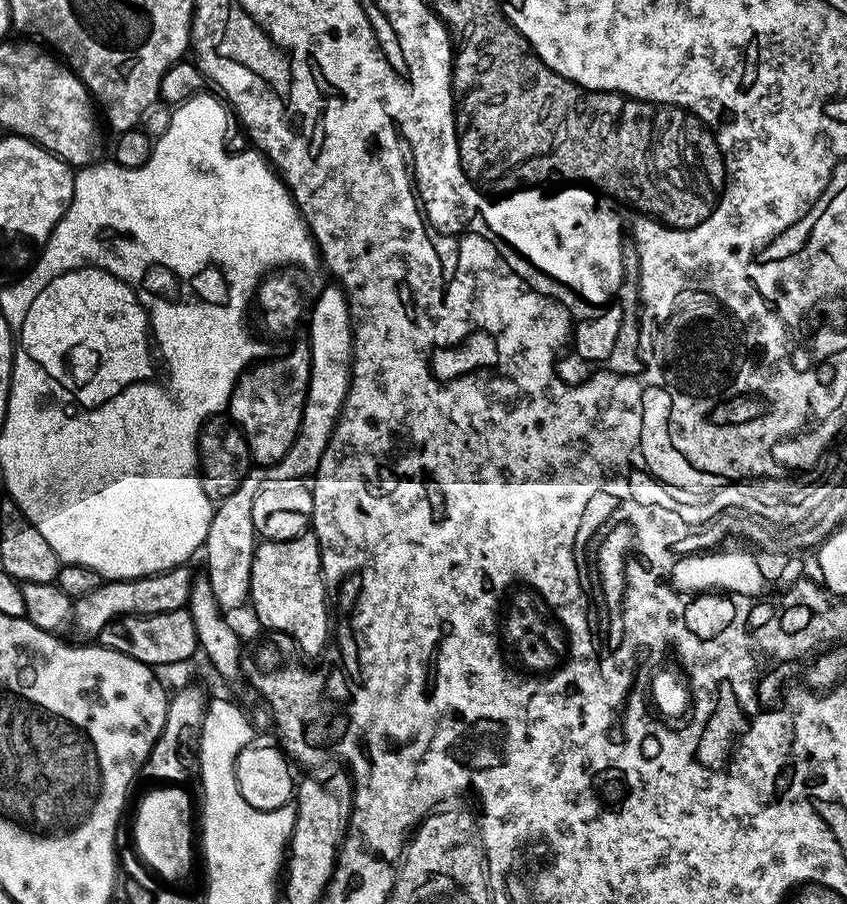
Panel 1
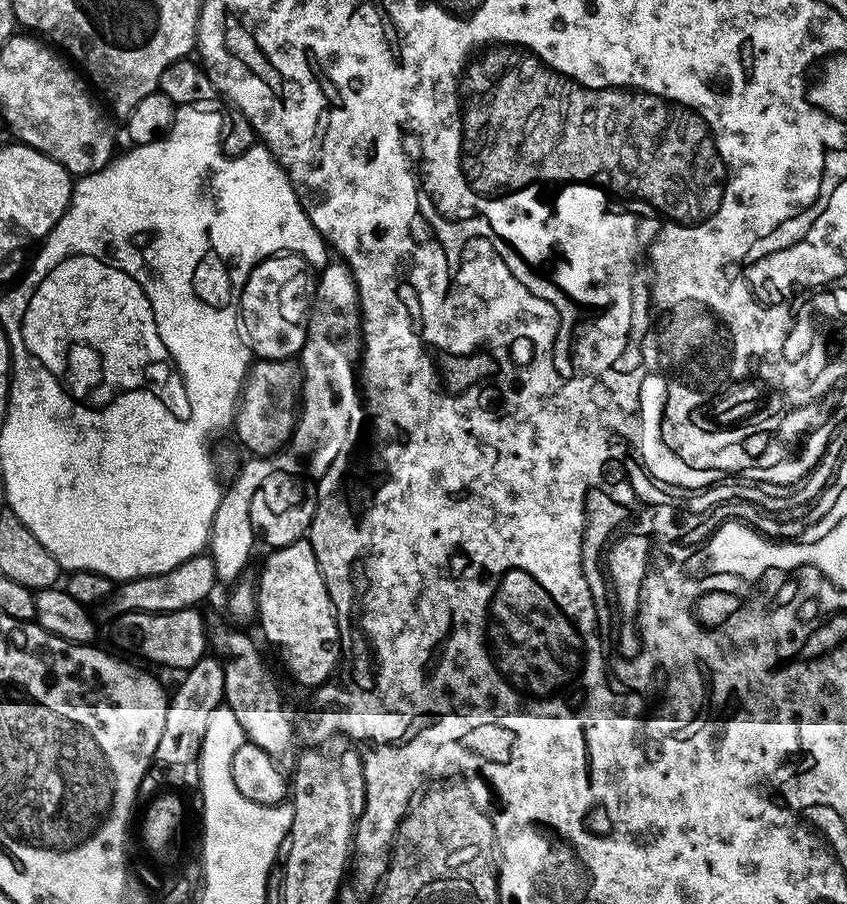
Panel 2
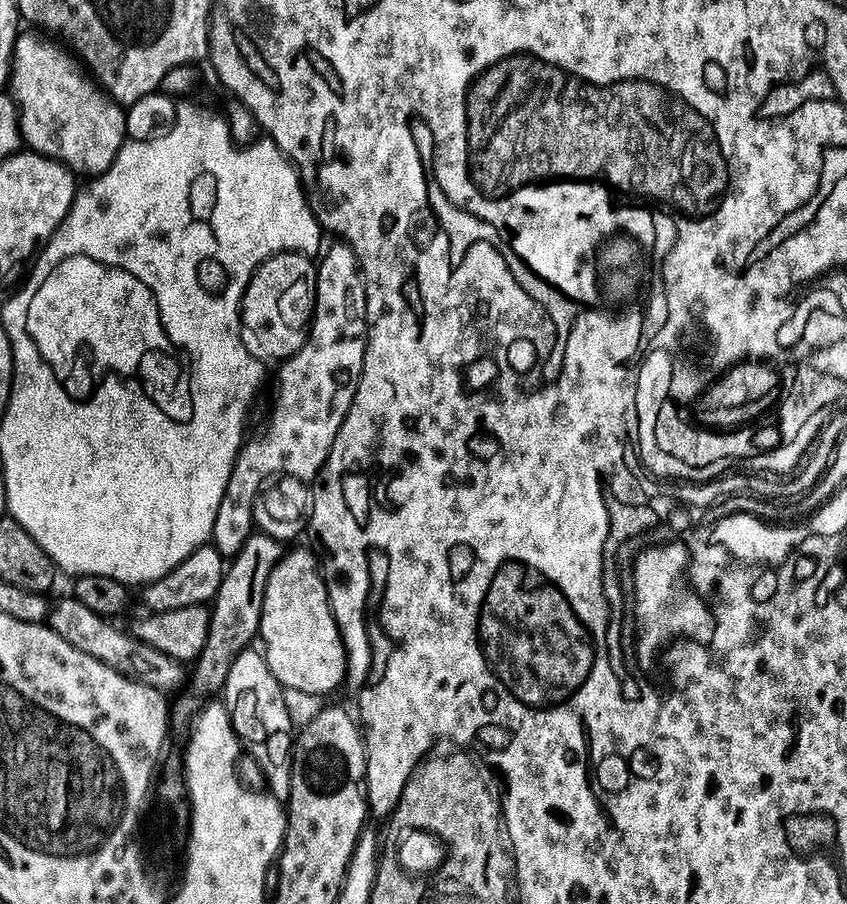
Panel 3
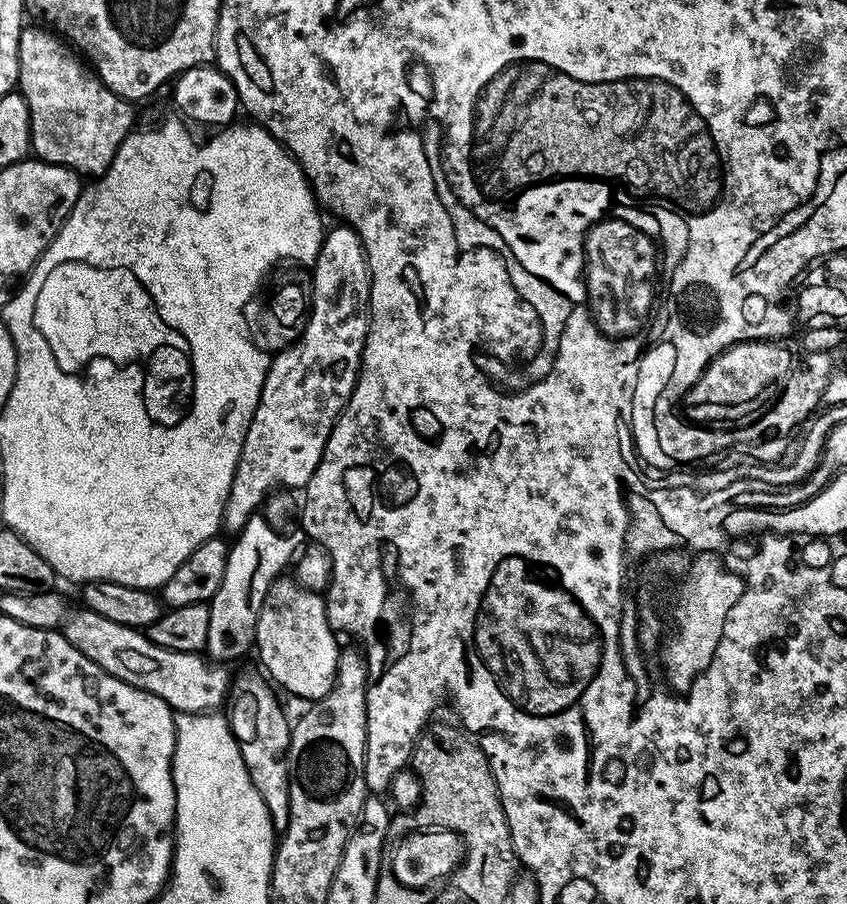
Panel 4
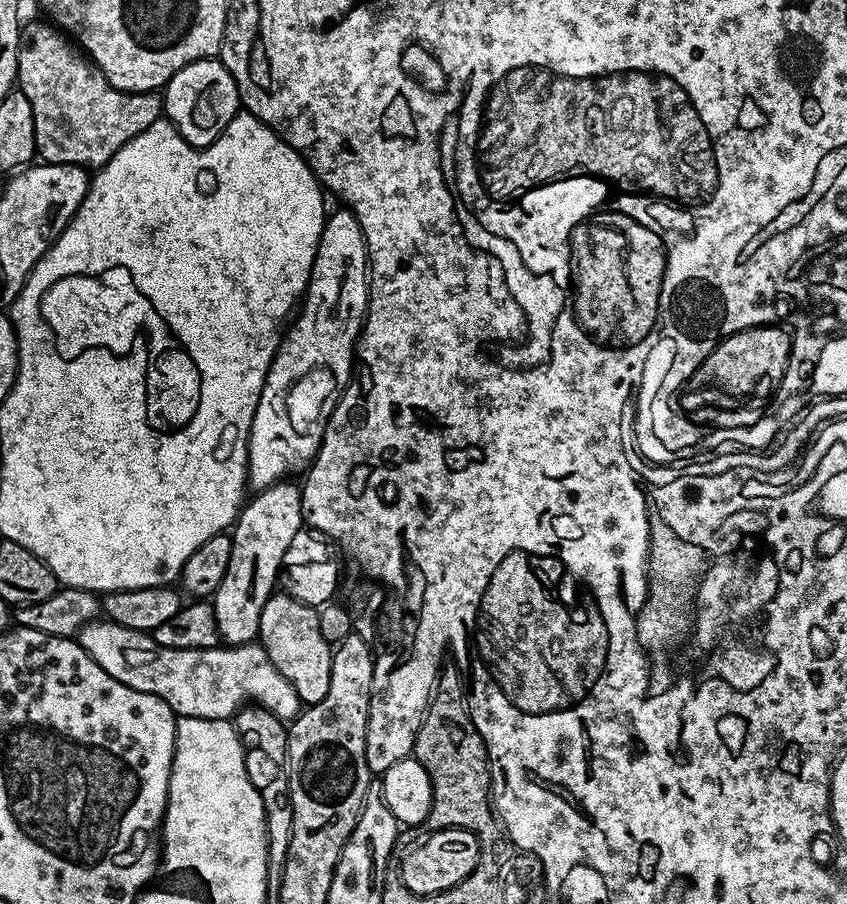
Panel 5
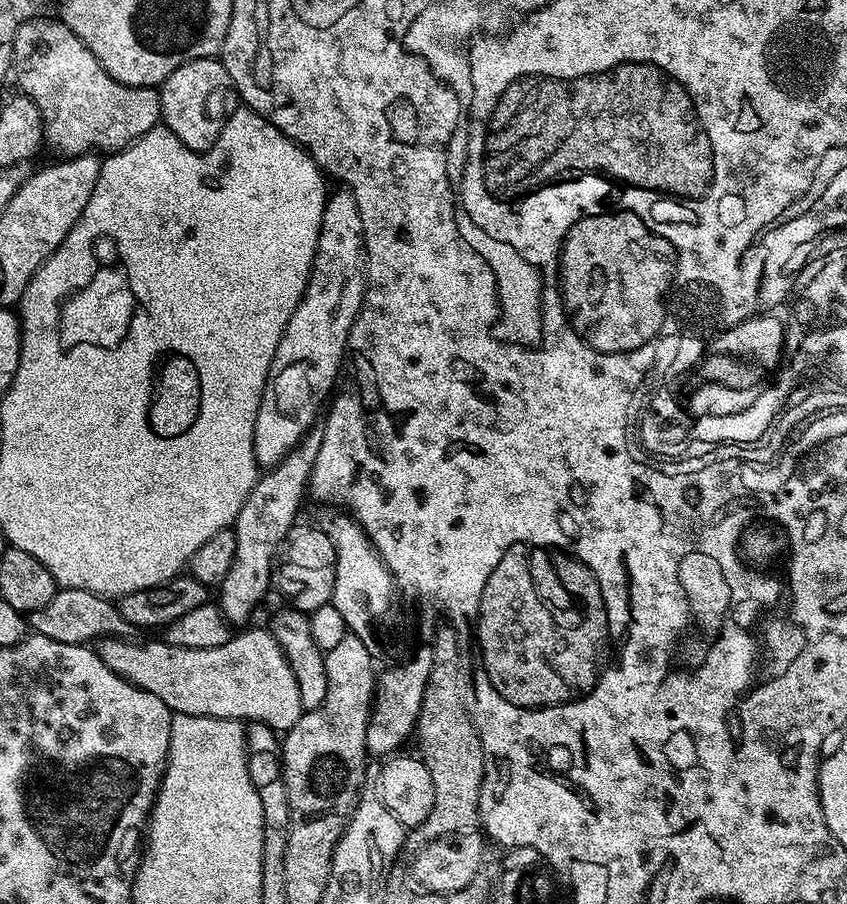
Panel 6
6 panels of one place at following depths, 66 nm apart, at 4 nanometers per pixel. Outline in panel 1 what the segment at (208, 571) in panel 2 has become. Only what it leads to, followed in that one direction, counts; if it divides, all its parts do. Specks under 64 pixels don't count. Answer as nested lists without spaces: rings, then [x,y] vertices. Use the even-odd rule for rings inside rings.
[[[181,566],[159,572],[156,576],[101,582],[97,588],[90,590],[90,594],[75,597],[71,631],[76,631],[80,638],[96,638],[111,620],[117,620],[120,616],[170,614],[179,608],[187,608],[194,579],[194,572],[190,569],[191,567]]]

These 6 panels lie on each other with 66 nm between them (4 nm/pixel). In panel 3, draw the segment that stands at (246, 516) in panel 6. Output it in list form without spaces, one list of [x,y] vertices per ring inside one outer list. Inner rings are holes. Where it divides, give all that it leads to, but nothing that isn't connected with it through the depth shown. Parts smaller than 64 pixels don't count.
[[[257,531],[242,546],[237,556],[231,557],[227,565],[224,581],[218,590],[216,599],[211,601],[208,618],[208,637],[190,668],[190,684],[192,692],[180,696],[170,704],[170,724],[181,734],[189,731],[201,707],[202,700],[196,696],[208,696],[211,692],[219,693],[226,682],[226,674],[230,674],[230,662],[238,658],[243,648],[249,647],[257,639],[260,630],[260,616],[263,614],[262,598],[266,590],[266,582],[270,578],[270,570],[280,560],[282,544],[279,540],[268,537]]]

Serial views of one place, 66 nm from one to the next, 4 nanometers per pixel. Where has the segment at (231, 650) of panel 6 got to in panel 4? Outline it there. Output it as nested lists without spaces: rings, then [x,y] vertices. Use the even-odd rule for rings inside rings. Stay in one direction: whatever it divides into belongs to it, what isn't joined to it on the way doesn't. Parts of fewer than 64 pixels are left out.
[[[83,606],[77,608],[77,612],[76,609],[69,611],[62,625],[66,642],[70,642],[74,650],[82,650],[82,654],[86,654],[90,662],[102,666],[106,674],[114,674],[114,678],[162,698],[180,714],[211,712],[219,709],[223,700],[225,703],[229,699],[230,675],[225,665],[213,662],[199,652],[166,650],[150,642],[141,629],[118,626],[118,622],[110,622],[102,618],[102,614],[94,614],[94,610]]]

